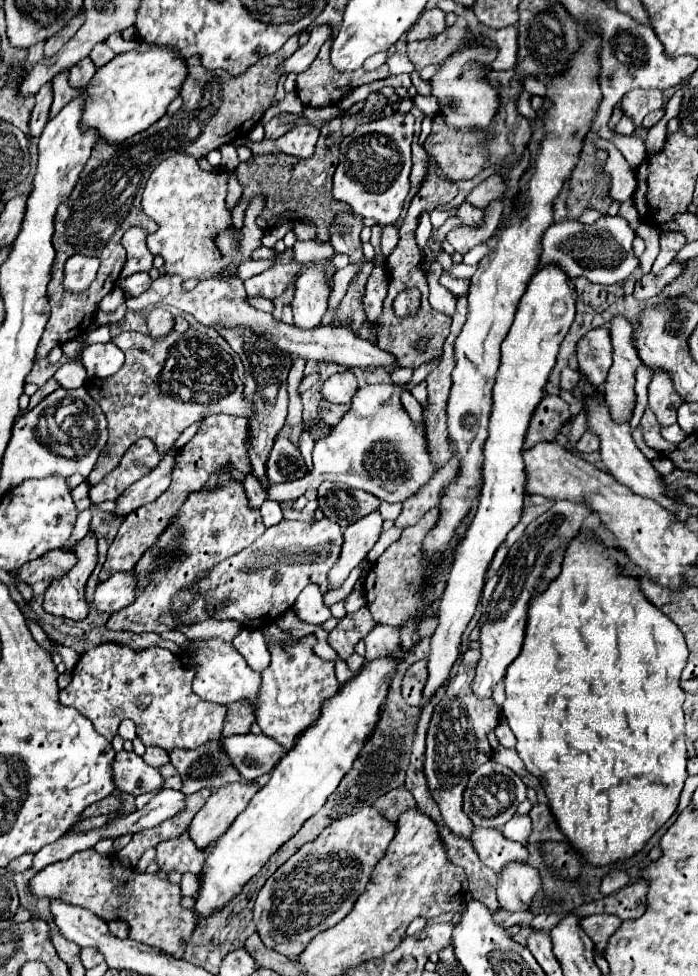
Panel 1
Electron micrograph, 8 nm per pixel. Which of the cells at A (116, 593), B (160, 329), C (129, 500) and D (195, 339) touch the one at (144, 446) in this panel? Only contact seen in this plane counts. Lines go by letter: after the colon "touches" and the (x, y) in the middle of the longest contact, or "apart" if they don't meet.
A: apart
B: apart
C: touches (140, 478)
D: touches (125, 452)

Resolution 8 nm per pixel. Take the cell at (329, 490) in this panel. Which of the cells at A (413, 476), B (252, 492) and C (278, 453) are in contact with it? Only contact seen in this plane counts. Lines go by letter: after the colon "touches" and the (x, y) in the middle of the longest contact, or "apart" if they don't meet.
A: touches (351, 488)
B: apart
C: apart

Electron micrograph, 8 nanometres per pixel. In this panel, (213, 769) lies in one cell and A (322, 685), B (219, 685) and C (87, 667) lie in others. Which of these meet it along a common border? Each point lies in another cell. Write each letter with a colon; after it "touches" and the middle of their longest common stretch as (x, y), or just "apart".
A: apart
B: apart
C: touches (193, 748)

